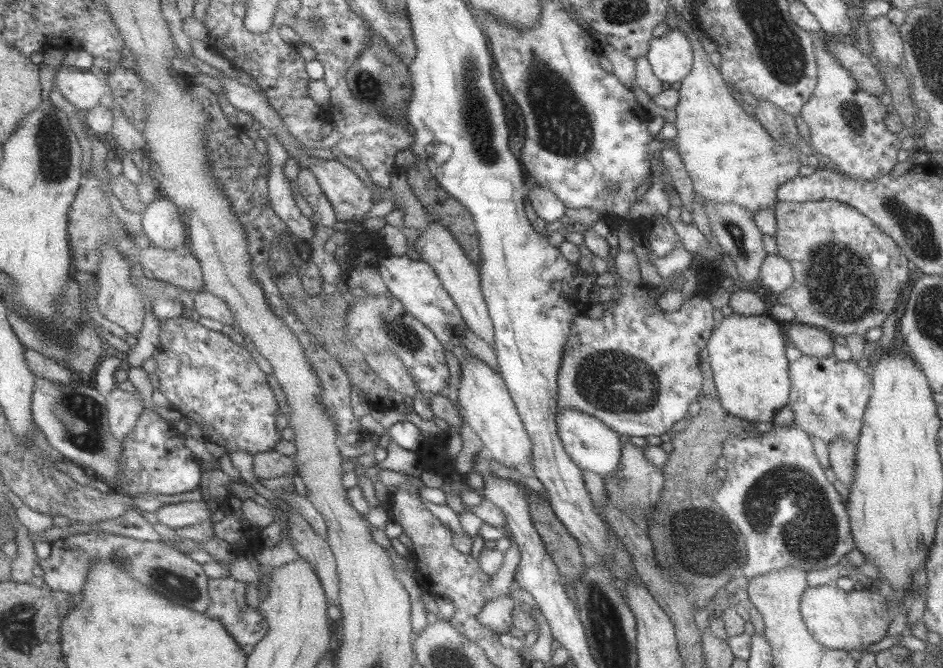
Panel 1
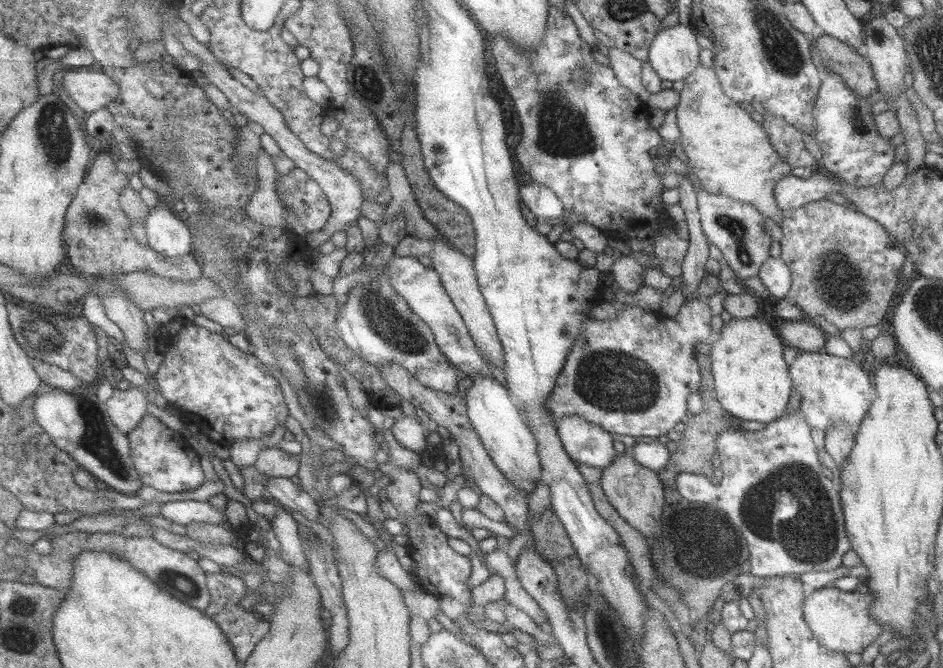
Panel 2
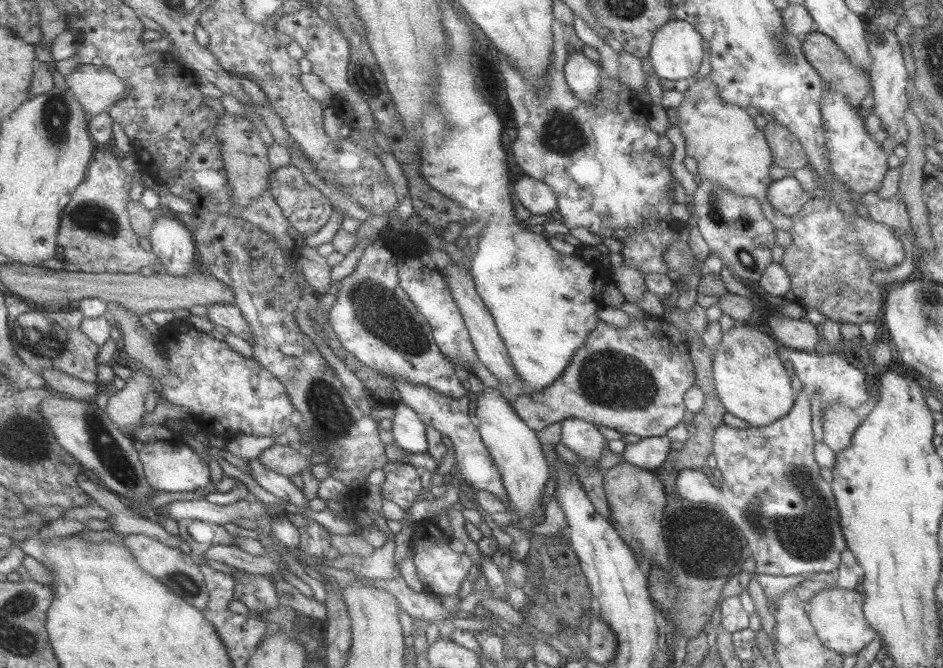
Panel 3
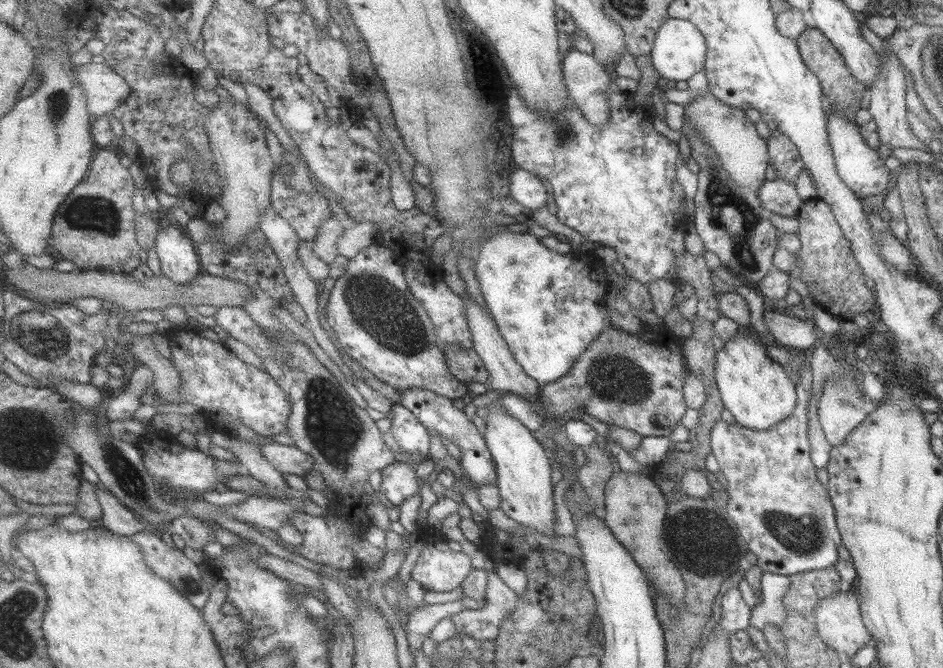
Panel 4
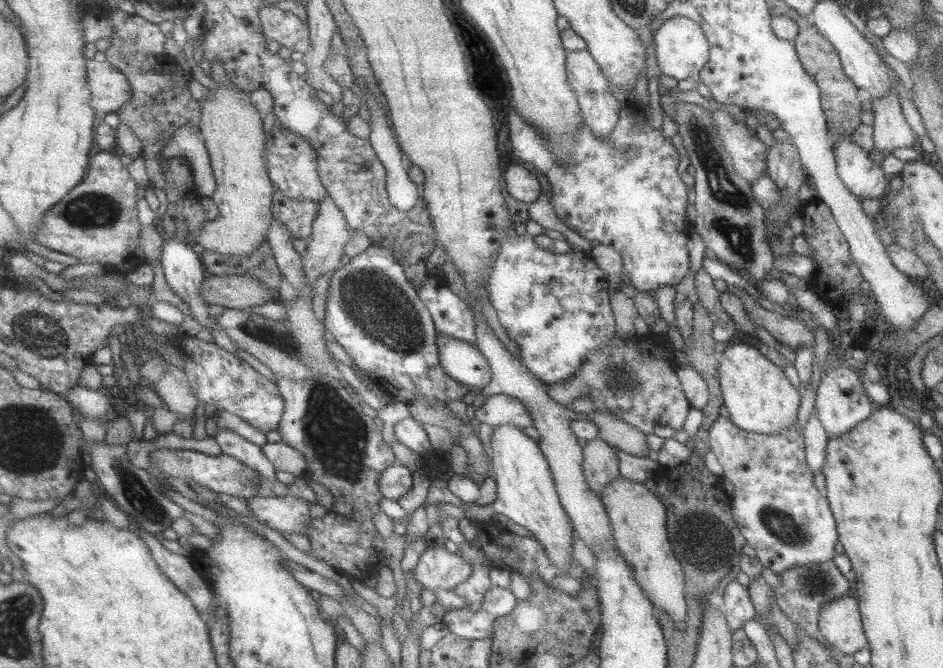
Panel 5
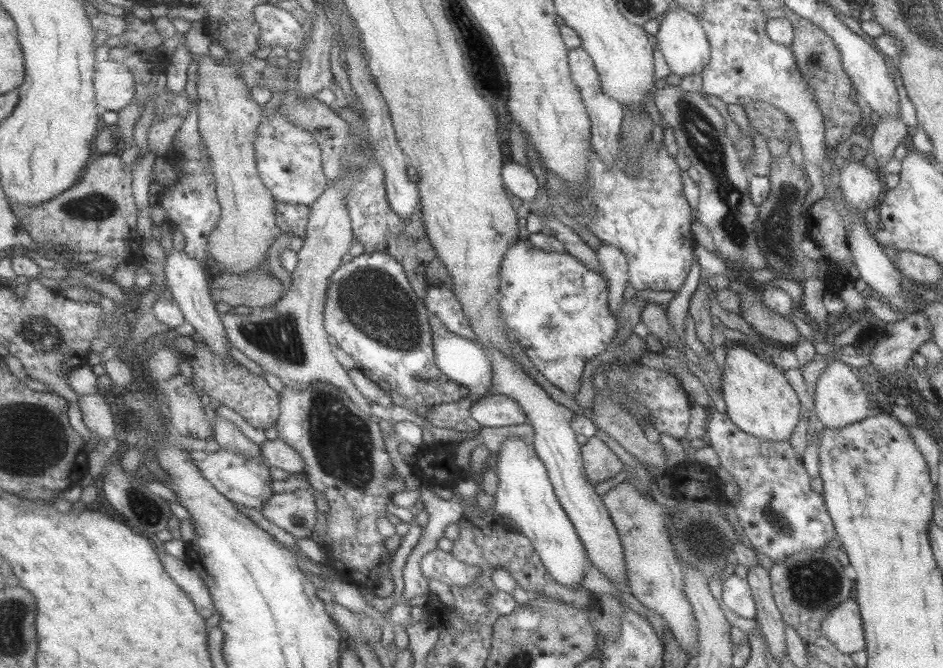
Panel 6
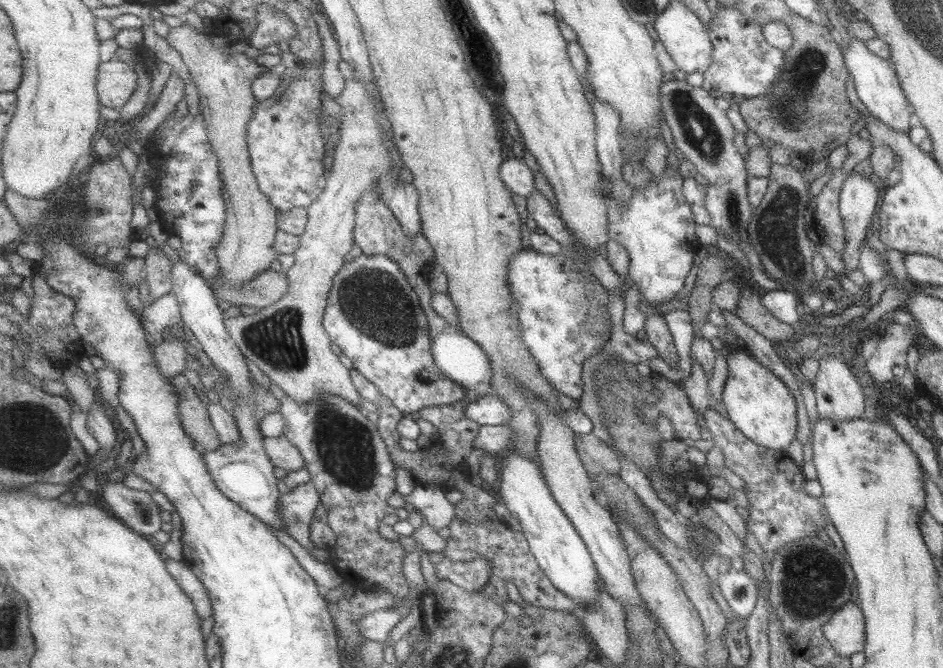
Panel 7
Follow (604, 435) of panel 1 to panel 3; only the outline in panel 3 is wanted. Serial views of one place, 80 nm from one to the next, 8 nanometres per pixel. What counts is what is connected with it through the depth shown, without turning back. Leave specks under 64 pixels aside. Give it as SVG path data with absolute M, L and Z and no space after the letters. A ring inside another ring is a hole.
M566 418L562 422L561 441L578 456L597 462L603 446L607 446L595 425L578 418Z

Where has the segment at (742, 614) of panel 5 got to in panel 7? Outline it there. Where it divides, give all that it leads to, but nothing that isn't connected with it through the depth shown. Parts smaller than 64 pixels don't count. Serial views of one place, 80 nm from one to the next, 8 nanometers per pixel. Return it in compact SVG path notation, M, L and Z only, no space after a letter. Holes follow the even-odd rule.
M730 568L725 574L719 575L718 588L736 616L746 618L754 609L757 587L753 578L744 571L737 572Z

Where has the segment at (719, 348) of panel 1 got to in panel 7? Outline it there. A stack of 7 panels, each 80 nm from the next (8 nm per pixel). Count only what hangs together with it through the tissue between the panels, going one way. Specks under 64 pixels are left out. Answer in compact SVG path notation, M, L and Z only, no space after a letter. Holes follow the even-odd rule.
M744 349L724 351L728 375L722 402L728 419L751 442L771 450L786 450L796 433L796 402L786 384Z

